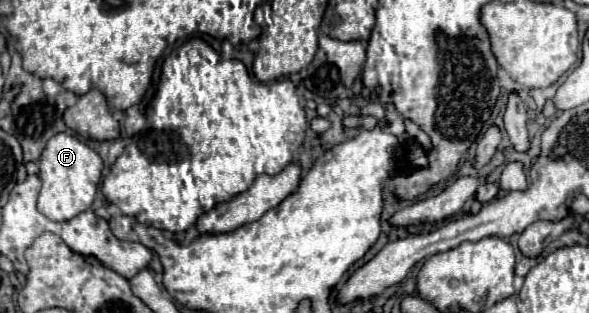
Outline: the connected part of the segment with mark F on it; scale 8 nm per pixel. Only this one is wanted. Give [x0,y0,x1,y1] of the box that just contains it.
[38,133,102,221]

